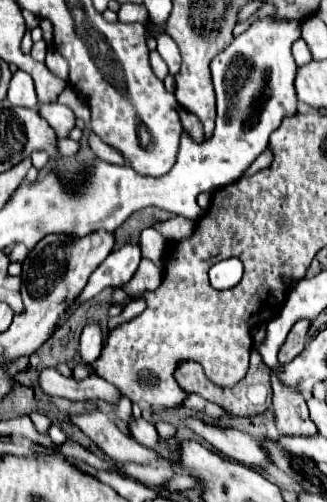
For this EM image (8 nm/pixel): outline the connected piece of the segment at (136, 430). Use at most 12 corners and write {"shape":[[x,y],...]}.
{"shape":[[132,420],[132,438],[146,448],[160,444],[152,422]]}

